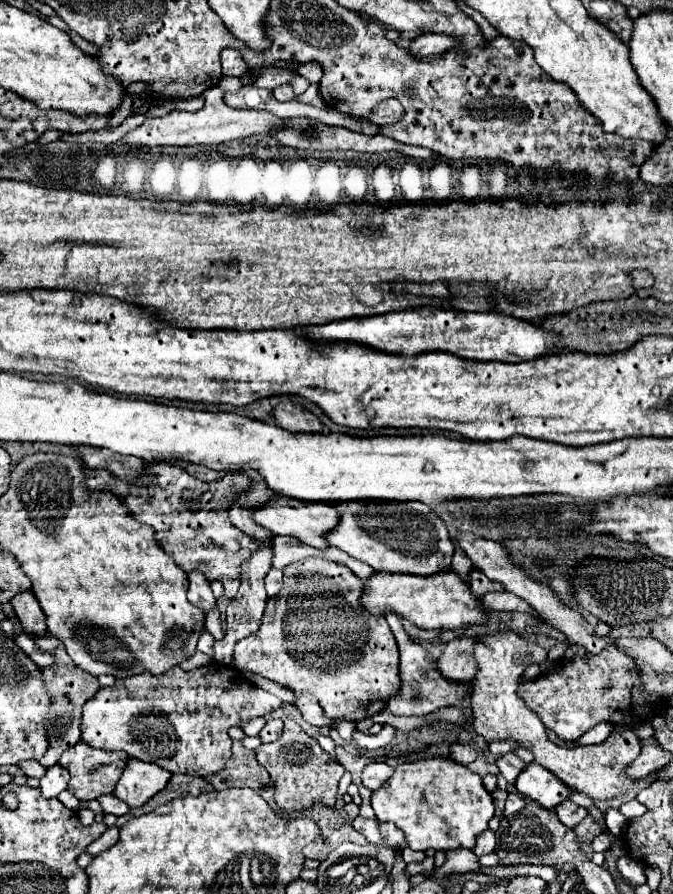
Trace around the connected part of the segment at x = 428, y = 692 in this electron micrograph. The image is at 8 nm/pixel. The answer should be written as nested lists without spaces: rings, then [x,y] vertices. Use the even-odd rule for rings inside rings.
[[[388,613],[386,621],[388,621],[388,625],[396,637],[396,643],[400,647],[400,679],[402,683],[398,693],[388,700],[388,711],[392,715],[426,715],[440,707],[458,707],[458,705],[462,705],[462,701],[472,697],[472,687],[468,687],[466,683],[448,681],[446,677],[440,675],[436,663],[430,657],[430,651],[424,645],[418,645],[408,637],[408,633],[402,627],[402,619],[398,615]]]

